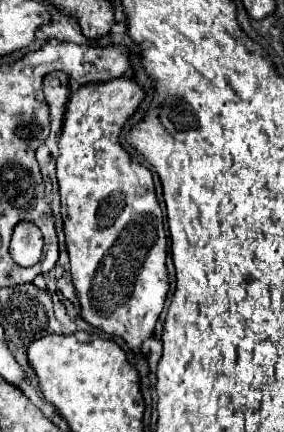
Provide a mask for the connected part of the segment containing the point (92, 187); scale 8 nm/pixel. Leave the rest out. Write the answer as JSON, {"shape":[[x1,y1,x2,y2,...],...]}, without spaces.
{"shape":[[125,77,79,87,67,103,57,157,57,183,61,195,65,245,71,259,73,285,81,303,81,317,93,329,101,329,113,337,123,337,129,349,135,353,141,353,143,341,153,337,155,323,163,311,169,291,165,269,167,239,161,207,155,199,151,171,137,163,119,145,119,131,127,117,135,113,143,95,145,91]]}

